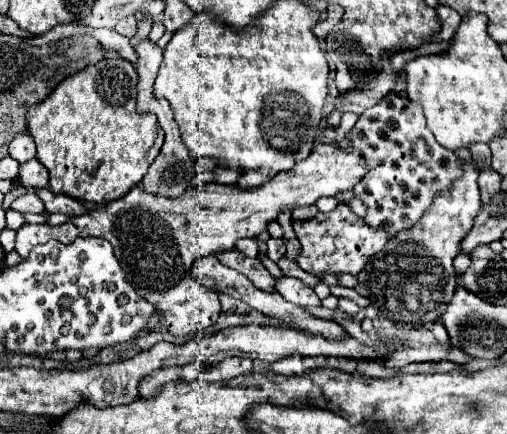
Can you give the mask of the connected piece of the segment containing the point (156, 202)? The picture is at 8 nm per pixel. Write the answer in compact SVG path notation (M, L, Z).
M316 144L312 148L312 154L306 160L296 162L288 172L276 174L268 184L260 188L234 188L224 184L202 184L196 188L188 188L178 198L164 198L164 196L152 196L144 192L140 186L134 186L126 196L120 200L112 200L110 204L104 204L100 208L88 210L82 216L74 216L66 224L50 226L50 224L24 224L16 234L16 252L26 260L28 252L44 244L48 240L58 240L62 244L72 244L80 236L96 236L106 238L116 254L116 260L120 260L120 266L124 266L124 272L128 276L128 282L156 308L156 316L148 320L144 330L160 330L164 328L172 336L190 336L200 330L206 330L212 326L220 316L220 300L218 294L204 288L202 284L196 284L192 280L192 264L200 256L208 256L214 252L224 252L224 248L232 250L236 240L240 238L256 238L262 230L266 230L268 222L278 218L278 212L282 208L296 208L296 206L310 206L316 204L322 196L336 196L340 192L352 190L368 172L368 168L360 160L360 152L354 148L338 148L332 144Z

